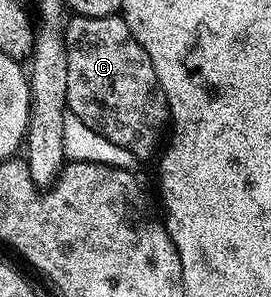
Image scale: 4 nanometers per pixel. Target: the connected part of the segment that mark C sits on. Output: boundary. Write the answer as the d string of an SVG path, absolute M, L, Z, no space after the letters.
M69 16L63 26L64 46L66 47L66 109L73 113L86 126L93 128L98 135L105 136L118 147L126 147L137 159L157 156L161 148L160 136L165 136L170 125L168 100L164 97L162 87L158 83L158 75L154 75L154 63L150 63L150 55L134 39L130 27L123 16L114 17L81 17Z

